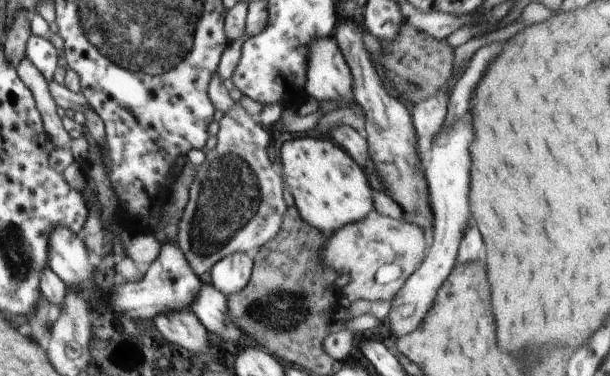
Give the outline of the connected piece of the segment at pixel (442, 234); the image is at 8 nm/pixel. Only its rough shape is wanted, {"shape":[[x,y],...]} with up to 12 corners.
{"shape":[[445,125],[425,178],[429,247],[391,301],[391,330],[412,333],[457,264],[472,221],[472,127]]}

